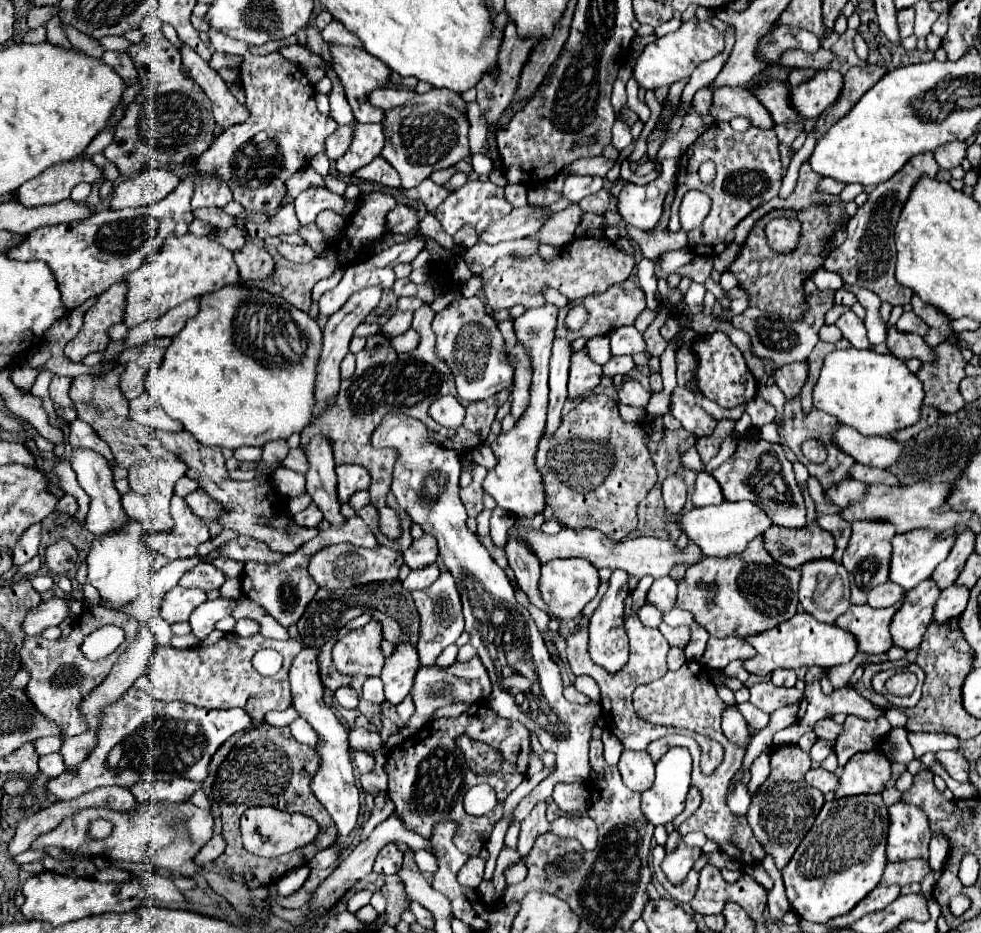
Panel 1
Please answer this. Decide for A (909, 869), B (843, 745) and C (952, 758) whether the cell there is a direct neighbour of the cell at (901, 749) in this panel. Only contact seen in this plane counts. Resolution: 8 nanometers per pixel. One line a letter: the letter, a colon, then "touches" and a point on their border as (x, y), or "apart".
A: apart
B: touches (883, 737)
C: apart

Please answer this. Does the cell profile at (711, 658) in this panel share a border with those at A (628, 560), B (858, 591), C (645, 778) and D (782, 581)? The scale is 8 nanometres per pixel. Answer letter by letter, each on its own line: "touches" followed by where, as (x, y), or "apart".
A: apart
B: apart
C: apart
D: touches (728, 637)

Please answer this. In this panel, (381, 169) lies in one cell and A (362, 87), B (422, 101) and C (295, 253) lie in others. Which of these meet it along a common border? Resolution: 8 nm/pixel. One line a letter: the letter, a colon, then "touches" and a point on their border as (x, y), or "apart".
A: apart
B: touches (393, 168)
C: apart

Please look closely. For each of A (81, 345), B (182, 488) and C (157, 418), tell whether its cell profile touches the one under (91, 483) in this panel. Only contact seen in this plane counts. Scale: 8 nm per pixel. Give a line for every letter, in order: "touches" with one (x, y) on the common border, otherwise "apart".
A: apart
B: apart
C: apart

